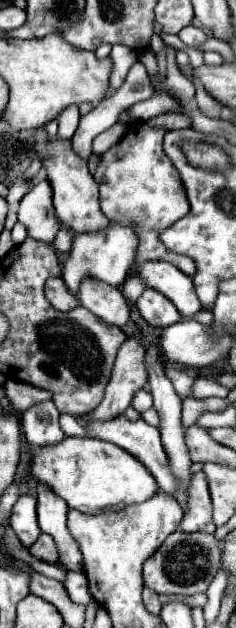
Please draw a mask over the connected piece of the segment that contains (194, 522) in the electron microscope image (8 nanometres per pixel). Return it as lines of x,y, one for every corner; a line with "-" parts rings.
201,471
193,473
191,485
187,485
187,513
185,513
179,529
185,533
195,533
195,531
213,533
215,531
209,487
207,487
207,479

